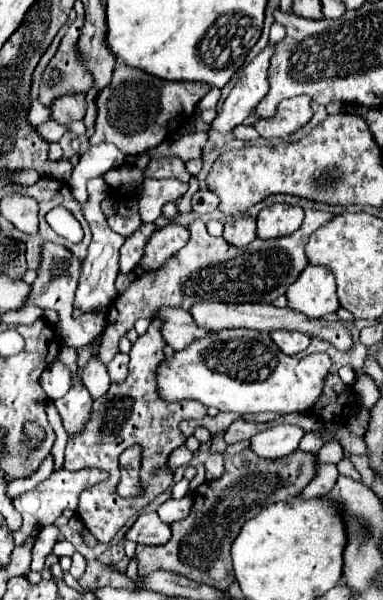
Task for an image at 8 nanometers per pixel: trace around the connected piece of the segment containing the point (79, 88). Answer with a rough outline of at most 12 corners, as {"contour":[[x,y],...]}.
{"contour":[[83,17],[63,35],[47,63],[39,101],[51,107],[61,95],[87,93],[91,75],[75,43]]}

